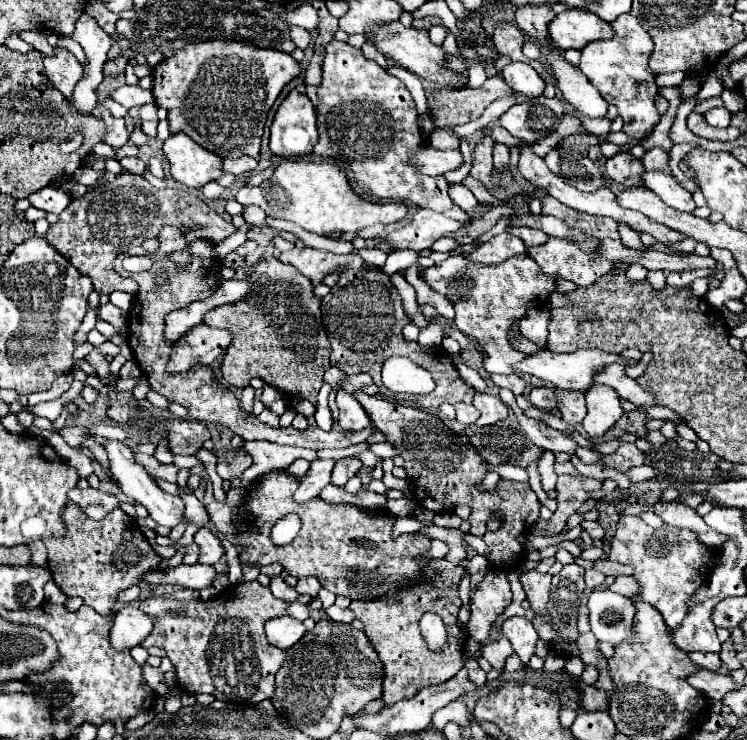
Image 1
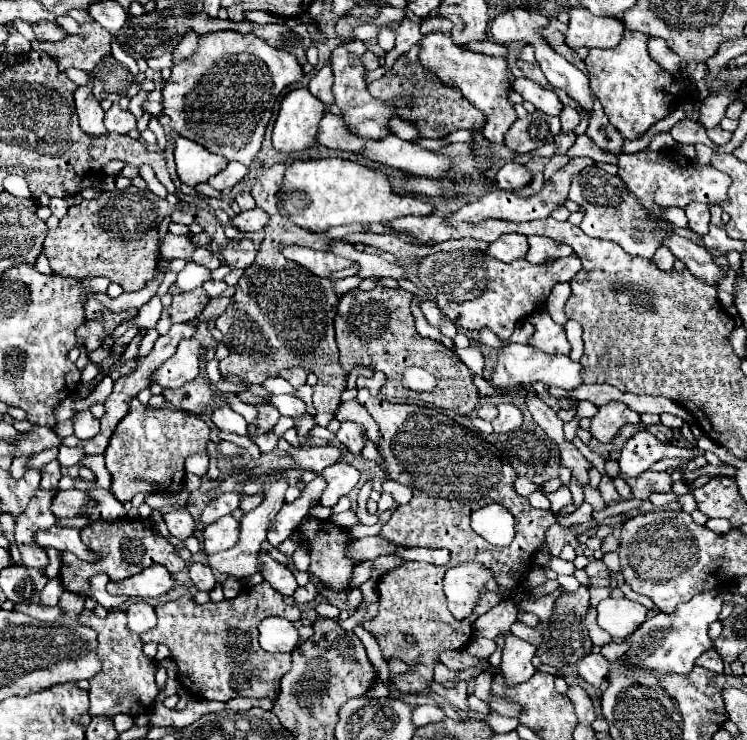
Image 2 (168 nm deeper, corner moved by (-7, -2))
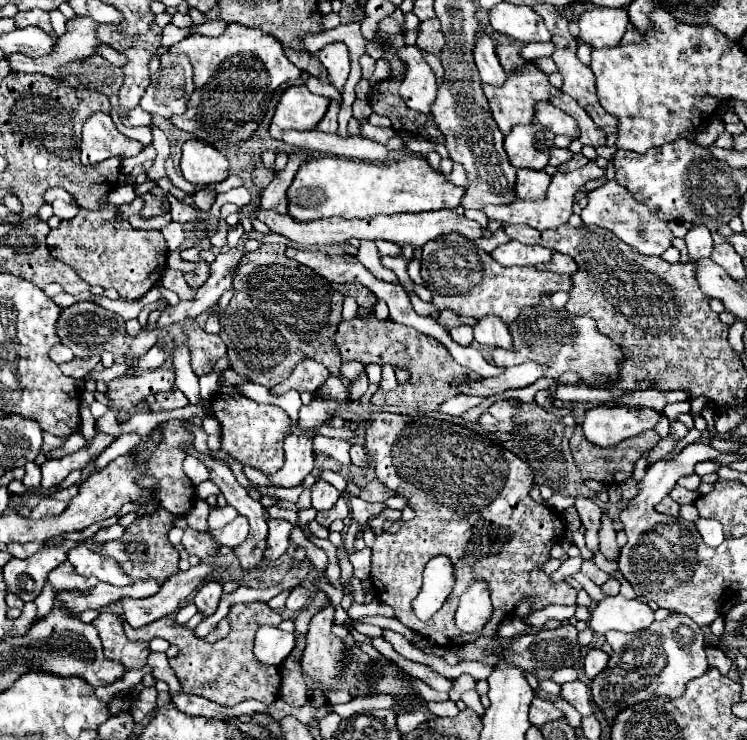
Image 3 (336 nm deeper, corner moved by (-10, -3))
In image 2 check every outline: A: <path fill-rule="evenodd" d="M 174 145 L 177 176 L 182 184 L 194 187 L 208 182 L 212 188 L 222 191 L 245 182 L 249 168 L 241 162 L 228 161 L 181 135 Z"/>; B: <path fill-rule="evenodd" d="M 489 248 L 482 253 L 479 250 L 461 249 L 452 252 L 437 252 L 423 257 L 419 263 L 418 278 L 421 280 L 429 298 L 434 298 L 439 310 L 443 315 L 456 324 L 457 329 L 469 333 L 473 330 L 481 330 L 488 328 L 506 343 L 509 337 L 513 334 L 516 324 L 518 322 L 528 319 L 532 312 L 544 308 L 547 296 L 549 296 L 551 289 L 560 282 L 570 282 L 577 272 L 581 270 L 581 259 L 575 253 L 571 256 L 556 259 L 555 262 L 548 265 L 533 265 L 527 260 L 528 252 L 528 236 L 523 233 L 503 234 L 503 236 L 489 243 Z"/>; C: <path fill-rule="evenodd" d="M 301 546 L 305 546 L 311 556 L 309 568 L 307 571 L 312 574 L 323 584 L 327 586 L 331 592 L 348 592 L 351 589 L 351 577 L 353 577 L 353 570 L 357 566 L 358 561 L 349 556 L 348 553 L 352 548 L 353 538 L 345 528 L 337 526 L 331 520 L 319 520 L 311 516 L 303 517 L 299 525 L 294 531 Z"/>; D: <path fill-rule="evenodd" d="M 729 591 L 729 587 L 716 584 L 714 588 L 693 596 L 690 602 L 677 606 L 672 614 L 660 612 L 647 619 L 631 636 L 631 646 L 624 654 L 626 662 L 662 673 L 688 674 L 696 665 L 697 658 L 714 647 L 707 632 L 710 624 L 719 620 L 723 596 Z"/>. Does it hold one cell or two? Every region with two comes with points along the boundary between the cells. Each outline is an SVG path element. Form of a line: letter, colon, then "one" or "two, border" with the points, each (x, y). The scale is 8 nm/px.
A: two, border (228, 161), (218, 172), (208, 183)
B: two, border (484, 253), (506, 262), (515, 258), (526, 257)
C: one
D: one

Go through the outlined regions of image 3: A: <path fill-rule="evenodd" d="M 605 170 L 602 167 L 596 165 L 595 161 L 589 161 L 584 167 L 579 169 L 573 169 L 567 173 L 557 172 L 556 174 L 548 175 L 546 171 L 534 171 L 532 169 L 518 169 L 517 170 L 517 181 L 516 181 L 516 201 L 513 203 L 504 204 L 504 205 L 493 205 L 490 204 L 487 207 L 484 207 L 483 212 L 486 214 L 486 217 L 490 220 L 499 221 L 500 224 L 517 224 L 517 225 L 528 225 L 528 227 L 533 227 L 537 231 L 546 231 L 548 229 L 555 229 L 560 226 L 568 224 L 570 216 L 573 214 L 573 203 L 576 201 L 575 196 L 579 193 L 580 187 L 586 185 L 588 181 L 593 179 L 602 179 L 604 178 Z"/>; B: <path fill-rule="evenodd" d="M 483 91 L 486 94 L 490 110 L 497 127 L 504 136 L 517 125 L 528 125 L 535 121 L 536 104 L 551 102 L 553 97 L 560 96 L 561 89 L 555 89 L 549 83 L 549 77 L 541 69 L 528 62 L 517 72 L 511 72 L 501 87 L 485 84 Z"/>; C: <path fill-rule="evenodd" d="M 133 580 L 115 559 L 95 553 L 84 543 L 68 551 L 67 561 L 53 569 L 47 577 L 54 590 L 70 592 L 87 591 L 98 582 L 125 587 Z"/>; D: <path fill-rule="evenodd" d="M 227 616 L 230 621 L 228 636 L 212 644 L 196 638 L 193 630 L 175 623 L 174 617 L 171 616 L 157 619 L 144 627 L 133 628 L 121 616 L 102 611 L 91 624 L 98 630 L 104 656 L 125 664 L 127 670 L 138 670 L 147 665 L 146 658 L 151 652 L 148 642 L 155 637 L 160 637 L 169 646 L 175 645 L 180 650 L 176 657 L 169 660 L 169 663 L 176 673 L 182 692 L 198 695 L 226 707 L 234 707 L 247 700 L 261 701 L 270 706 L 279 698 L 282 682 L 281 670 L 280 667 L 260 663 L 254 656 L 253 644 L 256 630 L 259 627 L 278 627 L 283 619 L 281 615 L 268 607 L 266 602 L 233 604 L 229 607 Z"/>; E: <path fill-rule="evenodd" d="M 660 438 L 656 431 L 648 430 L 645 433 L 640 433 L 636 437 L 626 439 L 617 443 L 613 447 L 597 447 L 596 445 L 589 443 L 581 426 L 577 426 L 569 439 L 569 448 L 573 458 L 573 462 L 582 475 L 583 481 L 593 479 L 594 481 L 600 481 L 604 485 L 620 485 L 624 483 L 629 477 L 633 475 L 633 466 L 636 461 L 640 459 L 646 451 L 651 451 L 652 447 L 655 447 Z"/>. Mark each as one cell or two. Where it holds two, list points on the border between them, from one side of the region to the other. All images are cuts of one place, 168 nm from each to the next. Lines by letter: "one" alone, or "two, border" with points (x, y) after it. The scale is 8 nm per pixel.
A: two, border (553, 176), (542, 199), (517, 198)
B: one
C: two, border (66, 561), (76, 573), (81, 576), (94, 577), (99, 581)
D: two, border (123, 620), (123, 632), (129, 638), (147, 642)
E: one

